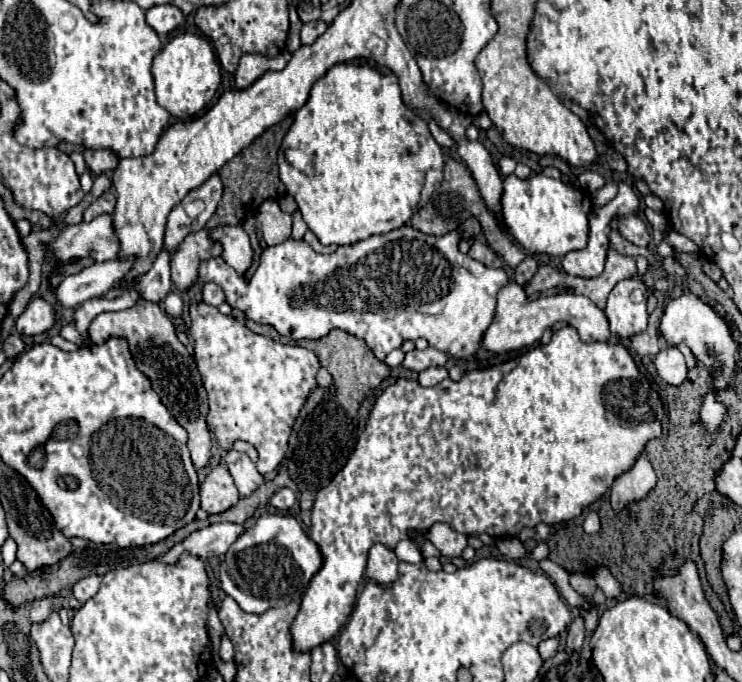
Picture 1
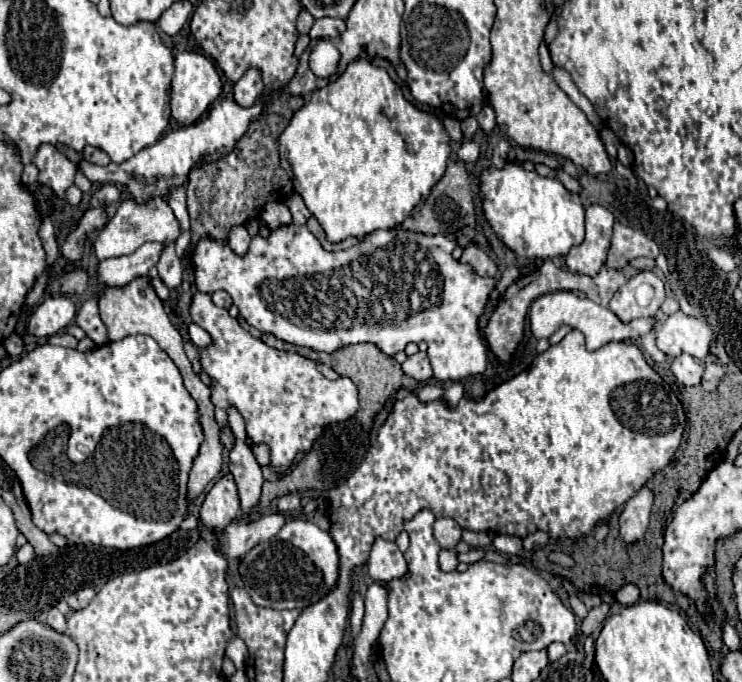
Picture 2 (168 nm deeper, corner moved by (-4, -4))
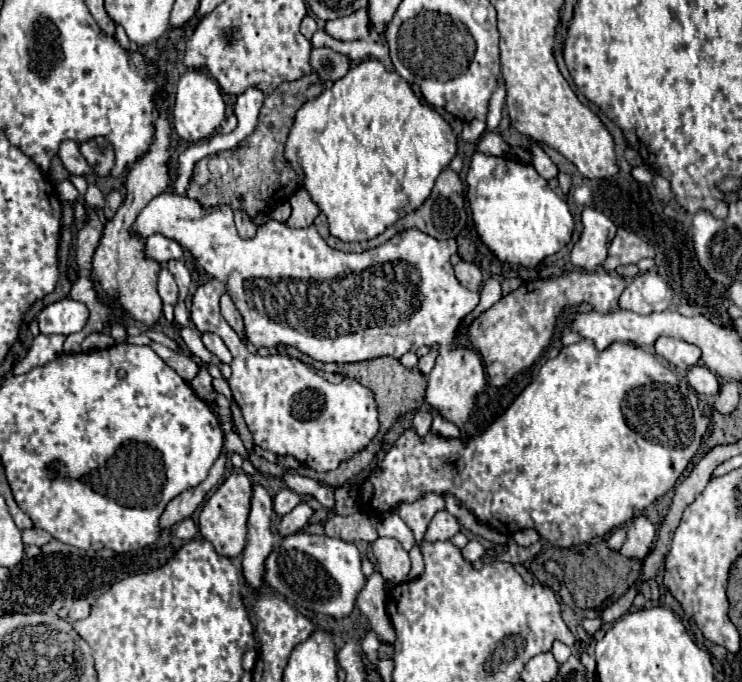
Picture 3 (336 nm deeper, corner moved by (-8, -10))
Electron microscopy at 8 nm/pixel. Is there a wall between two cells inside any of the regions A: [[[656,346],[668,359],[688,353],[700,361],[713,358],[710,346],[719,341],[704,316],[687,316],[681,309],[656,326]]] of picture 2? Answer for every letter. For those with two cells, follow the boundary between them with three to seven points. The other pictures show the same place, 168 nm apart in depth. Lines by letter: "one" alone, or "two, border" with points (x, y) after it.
A: one

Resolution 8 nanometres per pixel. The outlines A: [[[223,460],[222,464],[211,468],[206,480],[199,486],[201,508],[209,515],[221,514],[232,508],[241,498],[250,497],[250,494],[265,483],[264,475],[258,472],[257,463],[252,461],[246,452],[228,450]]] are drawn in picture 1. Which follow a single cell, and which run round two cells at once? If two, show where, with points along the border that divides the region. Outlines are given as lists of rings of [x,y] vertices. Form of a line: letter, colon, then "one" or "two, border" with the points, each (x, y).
A: two, border (224, 462), (232, 480), (241, 497)

